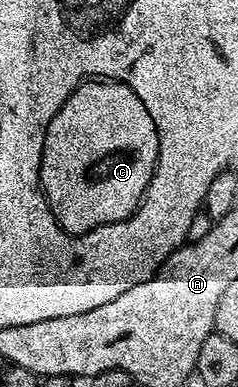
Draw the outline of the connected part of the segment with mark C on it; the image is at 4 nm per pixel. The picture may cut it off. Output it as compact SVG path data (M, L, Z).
M104 71L104 75L80 75L80 79L76 79L76 87L72 87L72 91L68 91L68 95L60 99L60 107L56 107L52 115L48 115L48 123L44 123L44 131L40 131L40 159L36 159L38 199L46 199L48 202L48 219L54 219L52 227L56 227L56 231L60 231L64 239L88 239L88 235L96 235L96 231L108 231L108 227L120 227L120 223L125 223L132 212L140 206L142 197L150 185L150 177L154 177L154 169L160 167L158 152L160 143L164 143L164 139L160 139L160 131L156 131L160 123L152 123L152 131L140 131L140 135L144 135L142 149L137 149L136 143L132 143L132 147L124 143L124 135L128 135L128 131L136 135L136 127L132 127L132 123L136 123L136 115L132 115L132 87L128 87L128 83L132 83L132 79L116 79L116 75L108 75L108 71Z

